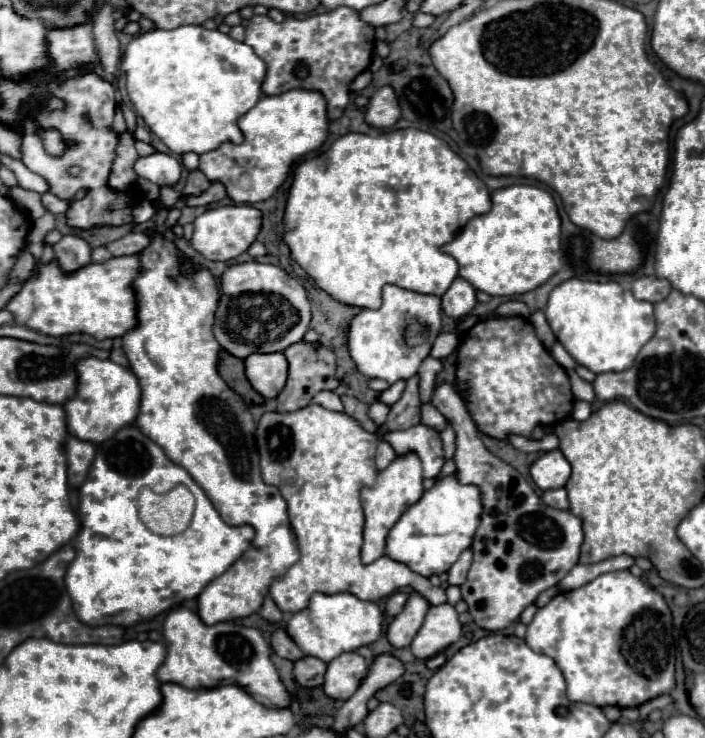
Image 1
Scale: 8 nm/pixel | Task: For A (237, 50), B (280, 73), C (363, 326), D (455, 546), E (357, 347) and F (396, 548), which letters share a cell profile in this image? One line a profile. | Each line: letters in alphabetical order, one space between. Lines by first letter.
A
B
C E
D F

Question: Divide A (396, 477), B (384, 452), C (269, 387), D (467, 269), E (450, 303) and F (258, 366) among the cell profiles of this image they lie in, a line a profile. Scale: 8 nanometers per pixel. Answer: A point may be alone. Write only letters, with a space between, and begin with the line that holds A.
A
B
C F
D
E

